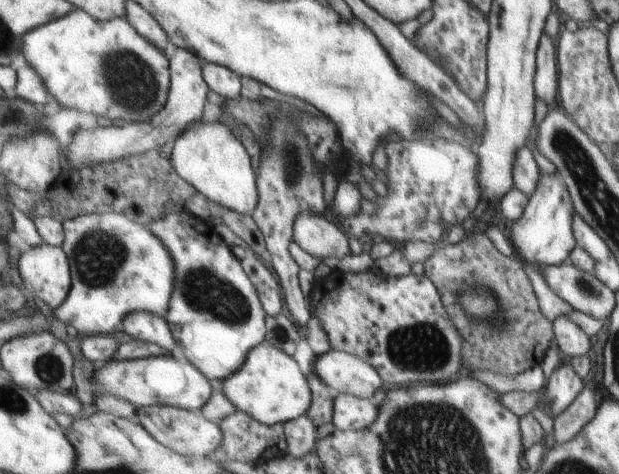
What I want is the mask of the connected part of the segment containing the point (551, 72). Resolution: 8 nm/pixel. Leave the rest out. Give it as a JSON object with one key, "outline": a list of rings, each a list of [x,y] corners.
{"outline":[[[542,35],[542,44],[536,52],[536,77],[533,88],[537,98],[544,101],[546,106],[556,101],[557,96],[557,66],[555,55],[556,42]]]}

